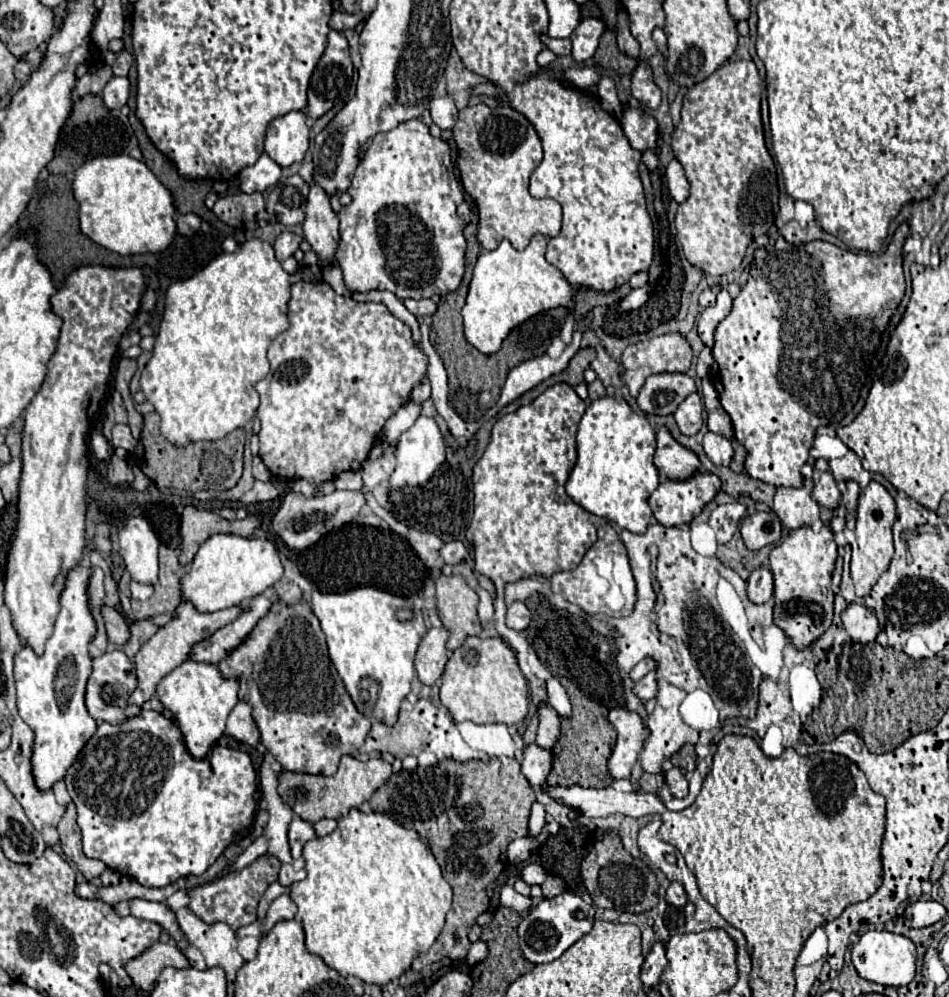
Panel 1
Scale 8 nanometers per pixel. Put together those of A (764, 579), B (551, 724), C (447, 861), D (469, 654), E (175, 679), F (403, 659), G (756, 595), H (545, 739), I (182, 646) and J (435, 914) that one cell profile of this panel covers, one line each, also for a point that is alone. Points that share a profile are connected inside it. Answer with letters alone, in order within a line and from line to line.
A G
B H
C
D
E
F
I
J

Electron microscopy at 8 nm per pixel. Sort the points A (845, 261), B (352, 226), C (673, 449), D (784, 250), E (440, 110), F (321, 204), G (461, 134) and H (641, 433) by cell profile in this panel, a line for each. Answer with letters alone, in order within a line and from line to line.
A D
B
C
E
F
G
H

